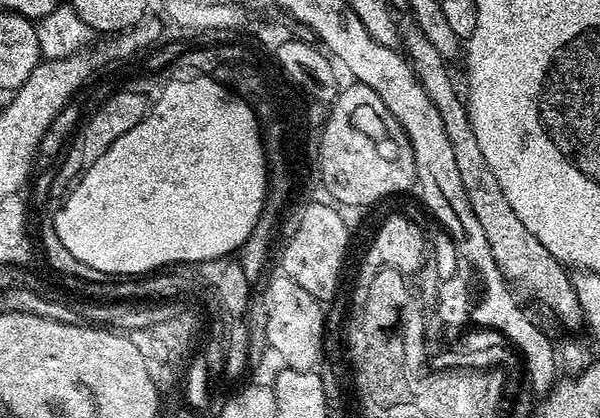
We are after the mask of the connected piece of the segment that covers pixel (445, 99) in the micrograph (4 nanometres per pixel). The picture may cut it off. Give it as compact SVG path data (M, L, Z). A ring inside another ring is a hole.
M404 33L403 38L409 45L407 61L417 74L418 81L431 98L431 104L439 110L439 117L443 120L443 128L447 128L447 140L451 140L451 149L455 152L455 165L459 167L459 176L463 179L463 192L467 192L467 200L471 204L471 212L475 212L475 220L483 227L483 236L487 236L487 244L491 248L491 256L495 256L495 264L501 269L505 281L517 286L529 298L534 298L541 306L546 306L563 325L569 330L582 329L581 305L579 296L575 294L570 271L558 258L551 256L539 240L531 232L527 232L527 224L515 216L515 208L507 204L503 196L503 188L499 188L499 180L487 168L483 160L483 152L479 152L479 142L471 132L469 112L466 103L457 95L453 87L453 78L444 63L427 60L422 48L415 43L416 33ZM501 246L509 246L509 250L501 250ZM517 285L517 286L516 286Z

